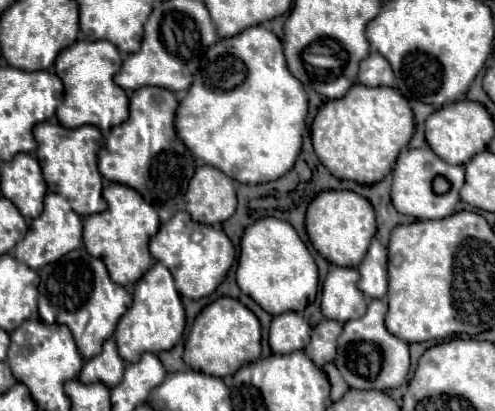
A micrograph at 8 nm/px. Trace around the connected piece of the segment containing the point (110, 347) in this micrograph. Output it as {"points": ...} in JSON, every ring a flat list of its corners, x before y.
{"points":[[106,340,102,346,102,352,90,360,84,362,82,372,80,372,80,382,82,384,92,384,92,382,102,382,108,388,114,388,122,376,124,376,124,360,118,356,114,340]]}

